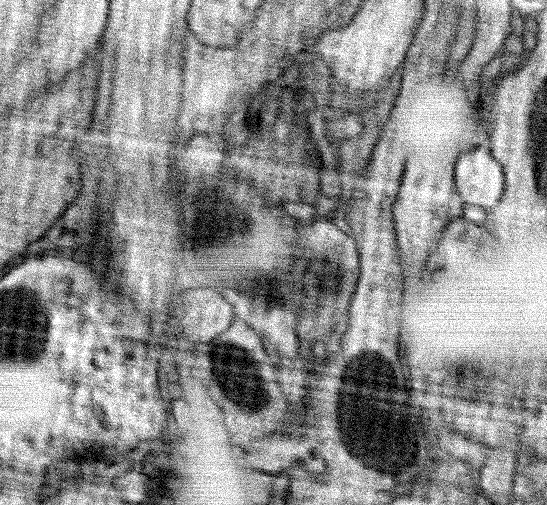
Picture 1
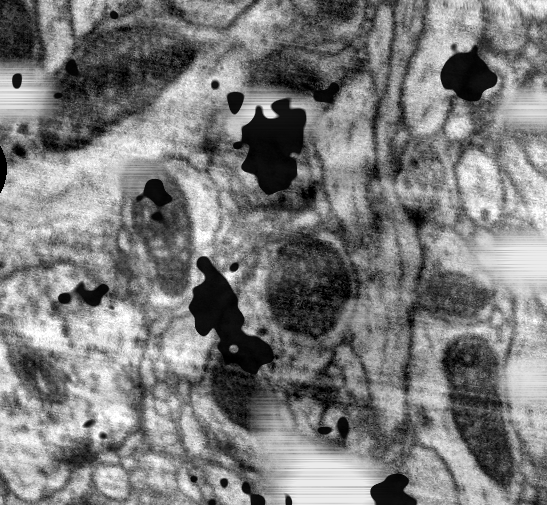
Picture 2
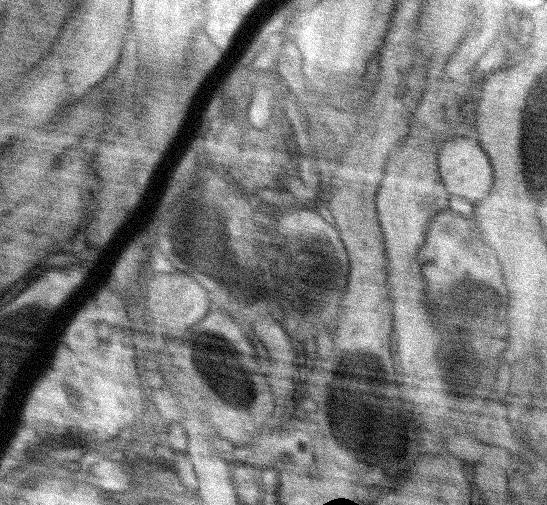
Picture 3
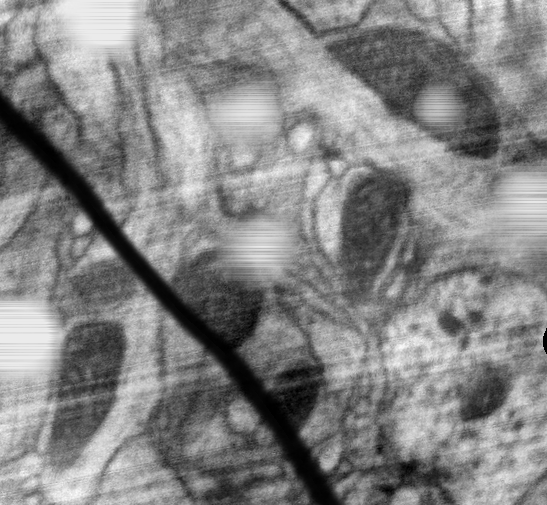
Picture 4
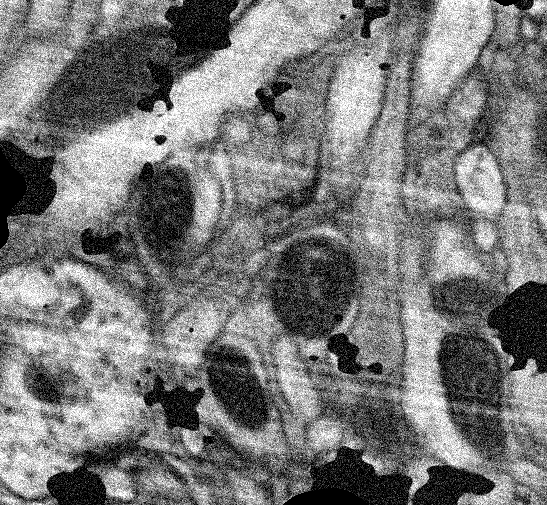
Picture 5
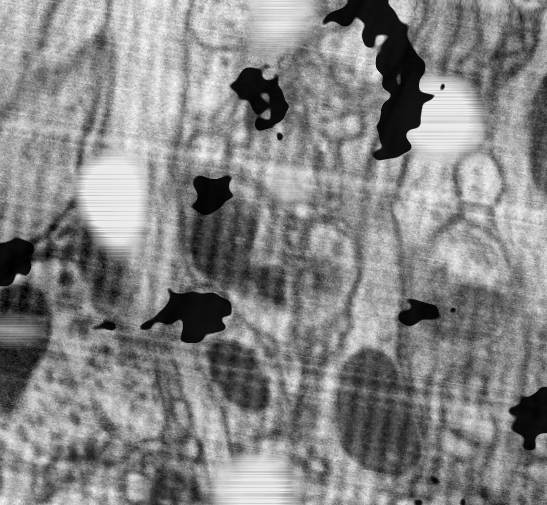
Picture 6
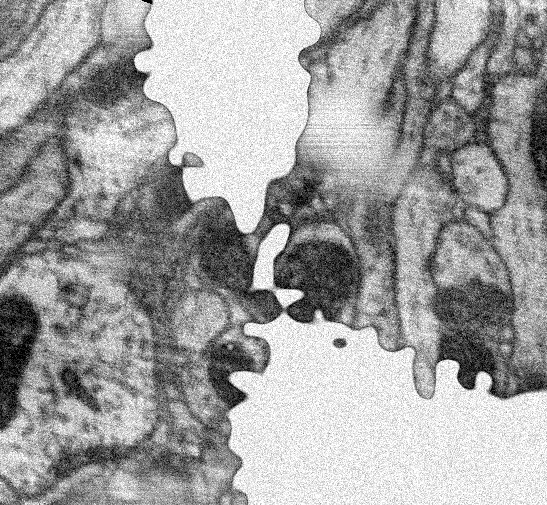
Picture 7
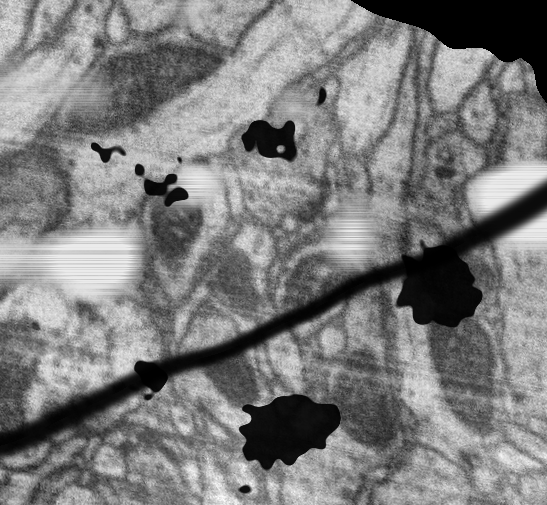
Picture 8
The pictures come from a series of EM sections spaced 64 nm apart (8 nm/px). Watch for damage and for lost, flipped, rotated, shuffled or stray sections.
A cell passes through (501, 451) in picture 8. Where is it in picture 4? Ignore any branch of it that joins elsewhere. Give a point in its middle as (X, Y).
(29, 464)

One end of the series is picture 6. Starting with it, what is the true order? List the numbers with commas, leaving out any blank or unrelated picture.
6, 1, 3, 7, 8, 5, 4, 2

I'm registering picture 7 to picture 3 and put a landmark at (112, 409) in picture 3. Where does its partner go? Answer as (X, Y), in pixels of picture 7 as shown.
(133, 422)

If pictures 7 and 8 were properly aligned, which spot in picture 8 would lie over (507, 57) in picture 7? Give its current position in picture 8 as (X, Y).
(516, 75)

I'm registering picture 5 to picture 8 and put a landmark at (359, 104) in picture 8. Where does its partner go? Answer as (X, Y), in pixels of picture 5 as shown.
(352, 89)

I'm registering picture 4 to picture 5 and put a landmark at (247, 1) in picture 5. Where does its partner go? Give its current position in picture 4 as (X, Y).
(294, 5)

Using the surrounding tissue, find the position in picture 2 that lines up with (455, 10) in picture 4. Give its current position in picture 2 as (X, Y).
(86, 6)

